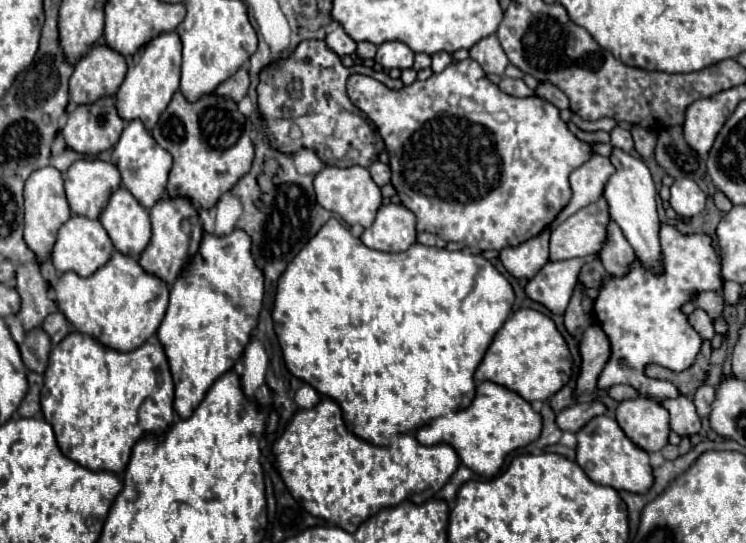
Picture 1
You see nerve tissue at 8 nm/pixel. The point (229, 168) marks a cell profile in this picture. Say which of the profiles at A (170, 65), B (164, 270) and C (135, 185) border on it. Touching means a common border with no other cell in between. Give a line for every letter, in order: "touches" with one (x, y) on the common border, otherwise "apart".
A: touches (164, 109)
B: touches (186, 197)
C: touches (168, 153)

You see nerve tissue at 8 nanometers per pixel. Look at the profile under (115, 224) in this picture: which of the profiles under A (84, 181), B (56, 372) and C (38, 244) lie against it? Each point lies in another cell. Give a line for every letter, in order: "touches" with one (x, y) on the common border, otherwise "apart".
A: touches (107, 201)
B: apart
C: apart

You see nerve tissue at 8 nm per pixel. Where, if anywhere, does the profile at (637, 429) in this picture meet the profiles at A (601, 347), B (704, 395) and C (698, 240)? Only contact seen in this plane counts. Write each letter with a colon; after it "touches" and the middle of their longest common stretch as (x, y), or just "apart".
A: apart
B: apart
C: touches (650, 397)

